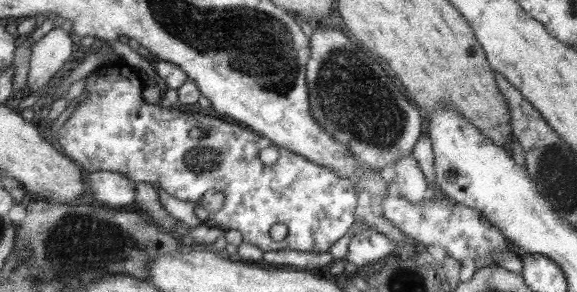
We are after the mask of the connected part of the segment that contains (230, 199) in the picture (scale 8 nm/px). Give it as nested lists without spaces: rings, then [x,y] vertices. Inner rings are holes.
[[[124,60],[107,63],[97,67],[86,77],[84,92],[86,98],[68,116],[67,120],[55,133],[55,141],[67,153],[72,161],[80,165],[84,173],[110,171],[120,173],[133,182],[148,182],[156,190],[164,190],[180,201],[193,203],[193,214],[199,223],[224,231],[239,231],[242,242],[258,247],[260,251],[278,251],[291,249],[304,253],[326,253],[330,246],[346,235],[350,225],[354,223],[356,191],[354,183],[348,178],[338,177],[332,169],[316,165],[292,150],[277,146],[278,158],[272,165],[263,165],[258,160],[258,153],[264,147],[274,145],[268,138],[254,137],[254,132],[240,129],[221,119],[214,119],[200,114],[195,108],[164,108],[158,104],[145,104],[140,99],[142,83],[133,67]],[[214,189],[224,194],[220,210],[207,212],[196,202],[204,191]],[[282,223],[286,225],[286,236],[274,241],[268,235],[270,227]]]

